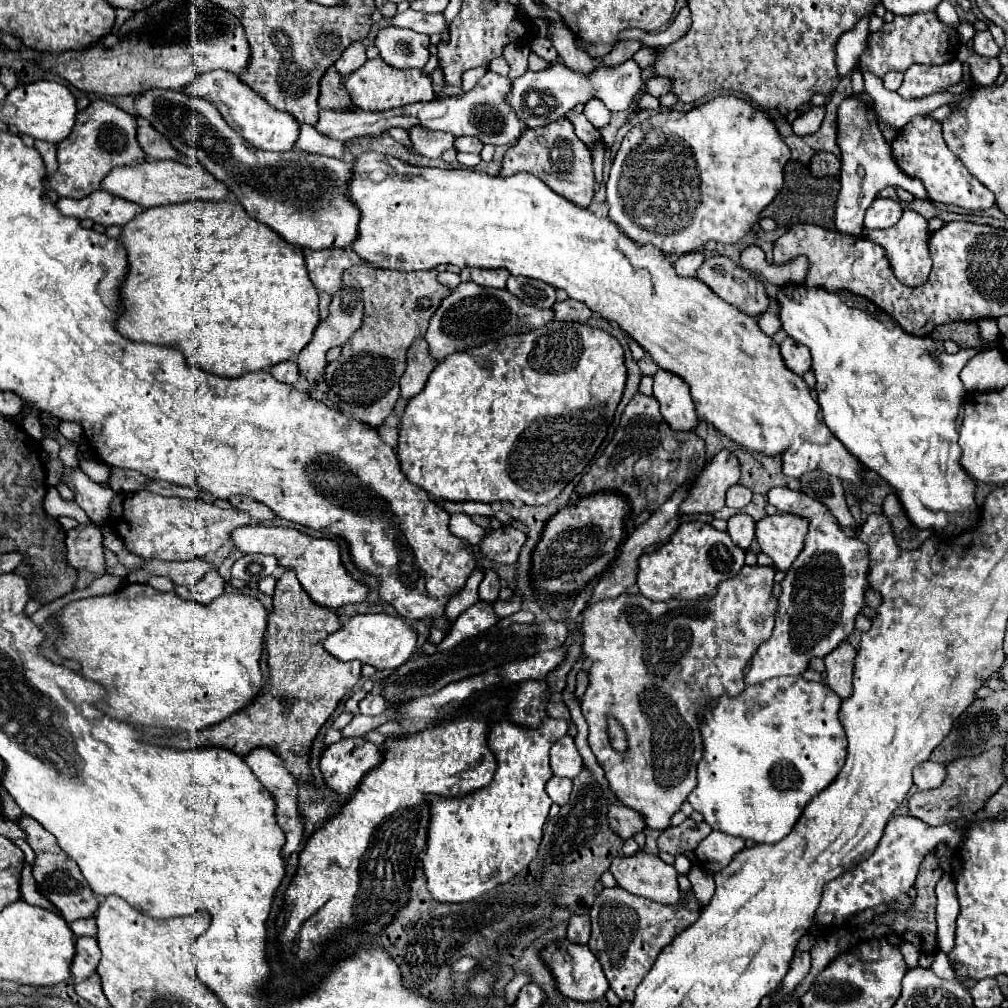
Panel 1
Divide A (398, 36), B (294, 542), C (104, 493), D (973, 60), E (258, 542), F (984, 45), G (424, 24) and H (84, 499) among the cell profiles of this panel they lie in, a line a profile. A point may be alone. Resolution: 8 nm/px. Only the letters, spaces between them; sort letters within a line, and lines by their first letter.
A
B E
C H
D
F
G

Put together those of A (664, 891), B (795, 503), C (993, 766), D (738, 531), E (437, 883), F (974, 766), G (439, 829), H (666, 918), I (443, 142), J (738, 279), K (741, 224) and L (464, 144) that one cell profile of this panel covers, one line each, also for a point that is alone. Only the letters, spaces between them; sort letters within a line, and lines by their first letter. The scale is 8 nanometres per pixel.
A
B
C F
D
E G
H
I
J
K
L

